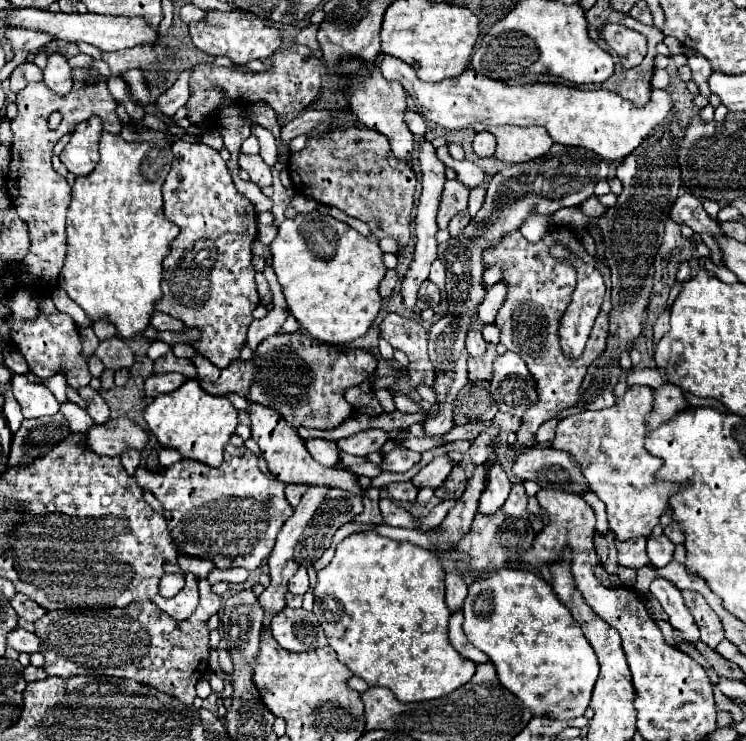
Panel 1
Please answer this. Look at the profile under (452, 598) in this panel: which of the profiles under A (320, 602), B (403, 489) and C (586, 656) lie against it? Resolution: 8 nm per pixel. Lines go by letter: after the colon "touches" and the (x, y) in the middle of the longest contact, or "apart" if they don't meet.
A: touches (444, 594)
B: apart
C: touches (465, 598)

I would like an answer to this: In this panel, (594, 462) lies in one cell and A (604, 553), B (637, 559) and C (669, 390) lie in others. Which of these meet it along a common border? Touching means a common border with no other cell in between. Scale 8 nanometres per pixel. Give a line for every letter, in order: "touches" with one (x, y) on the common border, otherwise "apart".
A: touches (613, 534)
B: touches (631, 537)
C: touches (650, 411)

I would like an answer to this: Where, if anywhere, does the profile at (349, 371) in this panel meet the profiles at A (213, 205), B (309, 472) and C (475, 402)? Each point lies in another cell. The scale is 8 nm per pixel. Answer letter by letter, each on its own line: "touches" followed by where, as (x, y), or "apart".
A: touches (215, 364)
B: touches (277, 411)
C: apart

